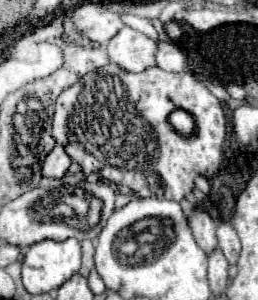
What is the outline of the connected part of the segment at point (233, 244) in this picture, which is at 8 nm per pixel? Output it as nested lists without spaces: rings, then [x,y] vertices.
[[[222,222],[216,230],[216,236],[218,236],[218,248],[224,252],[226,260],[230,264],[236,264],[238,256],[240,256],[240,240],[238,240],[238,234],[234,232],[232,224]]]

